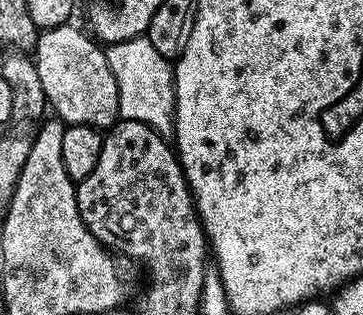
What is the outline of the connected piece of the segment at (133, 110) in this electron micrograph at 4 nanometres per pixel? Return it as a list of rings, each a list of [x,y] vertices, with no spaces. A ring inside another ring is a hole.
[[[146,37],[117,41],[106,48],[113,81],[117,81],[120,119],[141,121],[158,135],[167,137],[175,129],[175,72],[172,60],[161,57]]]

